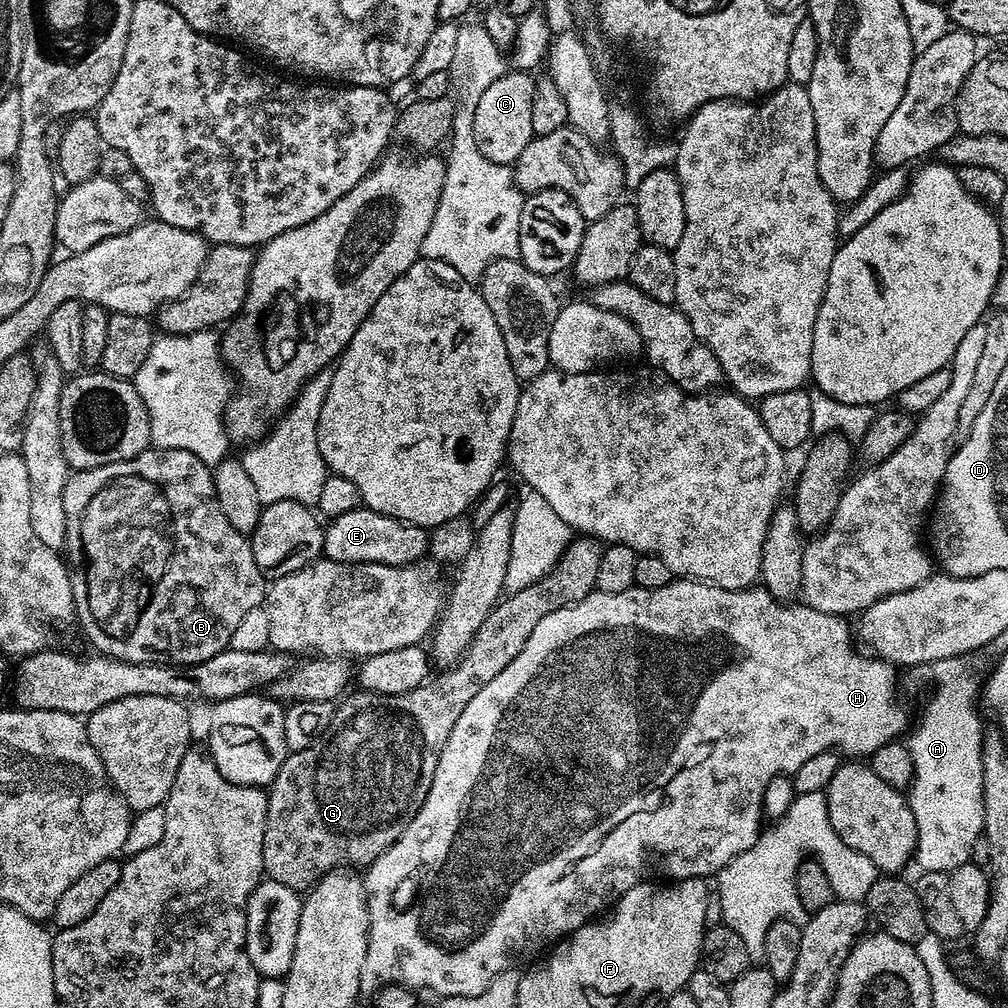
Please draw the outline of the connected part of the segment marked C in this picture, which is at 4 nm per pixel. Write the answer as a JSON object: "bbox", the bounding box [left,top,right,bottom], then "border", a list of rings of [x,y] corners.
{"bbox":[474,70,536,166],"border":[[[508,70],[498,77],[478,98],[478,106],[474,106],[474,138],[478,141],[478,150],[490,158],[490,162],[498,162],[509,166],[515,165],[518,154],[526,150],[532,141],[530,117],[534,110],[536,97],[536,80],[527,71]]]}

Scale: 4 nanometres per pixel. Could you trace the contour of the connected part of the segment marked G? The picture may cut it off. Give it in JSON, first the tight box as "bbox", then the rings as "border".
{"bbox":[262,535,605,894],"border":[[[577,535],[552,571],[538,582],[505,595],[497,603],[486,622],[478,626],[478,634],[474,634],[472,644],[464,651],[459,664],[441,671],[437,680],[429,679],[406,694],[356,690],[353,696],[345,695],[335,705],[328,731],[306,750],[289,752],[267,789],[268,809],[262,842],[262,862],[267,879],[282,882],[282,886],[290,886],[304,894],[328,872],[356,866],[352,864],[370,865],[395,844],[422,806],[450,730],[454,730],[454,722],[458,722],[470,698],[518,658],[522,646],[526,646],[526,638],[534,634],[534,626],[538,626],[546,614],[582,602],[582,598],[596,591],[598,566],[602,563],[604,549],[605,545],[596,537]]]}

